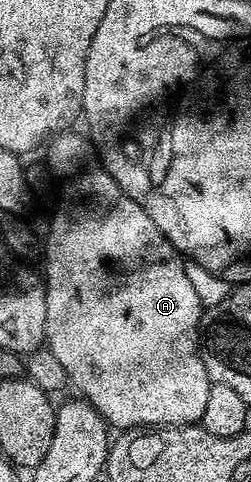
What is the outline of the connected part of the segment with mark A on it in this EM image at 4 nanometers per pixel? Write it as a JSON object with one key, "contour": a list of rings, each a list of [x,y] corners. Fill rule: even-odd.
{"contour":[[[62,132],[53,135],[47,143],[49,149],[49,162],[47,166],[58,179],[69,178],[65,182],[65,199],[49,226],[49,239],[44,239],[43,254],[45,250],[45,270],[43,269],[43,281],[45,283],[45,303],[47,304],[47,320],[45,321],[45,346],[63,364],[69,377],[69,386],[77,389],[82,399],[90,402],[98,410],[102,418],[110,427],[121,426],[122,431],[146,426],[192,426],[200,423],[203,412],[207,408],[207,392],[210,388],[209,373],[201,359],[199,349],[199,331],[201,328],[201,316],[203,307],[199,296],[195,292],[191,280],[187,280],[185,271],[186,259],[176,250],[155,228],[155,220],[115,184],[115,180],[105,173],[98,155],[91,149],[91,142],[84,133]]]}

